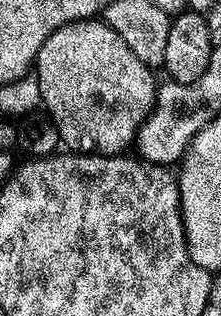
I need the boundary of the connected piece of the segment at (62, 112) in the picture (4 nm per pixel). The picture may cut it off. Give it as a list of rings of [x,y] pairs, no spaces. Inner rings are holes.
[[[84,20],[82,22],[70,22],[61,28],[57,28],[53,32],[53,36],[49,36],[49,40],[45,40],[45,44],[41,44],[41,48],[35,57],[35,65],[33,67],[33,76],[39,82],[41,88],[41,96],[43,97],[42,109],[49,115],[51,122],[57,128],[59,133],[59,141],[68,151],[78,152],[80,154],[101,154],[104,156],[119,156],[124,152],[132,149],[133,143],[139,137],[139,129],[142,128],[147,117],[151,115],[151,109],[155,107],[155,92],[157,89],[157,81],[153,75],[152,67],[145,65],[141,60],[137,60],[137,55],[129,48],[129,44],[125,44],[125,40],[121,40],[121,36],[117,36],[117,32],[113,32],[113,28],[109,28],[106,22],[102,20]]]

